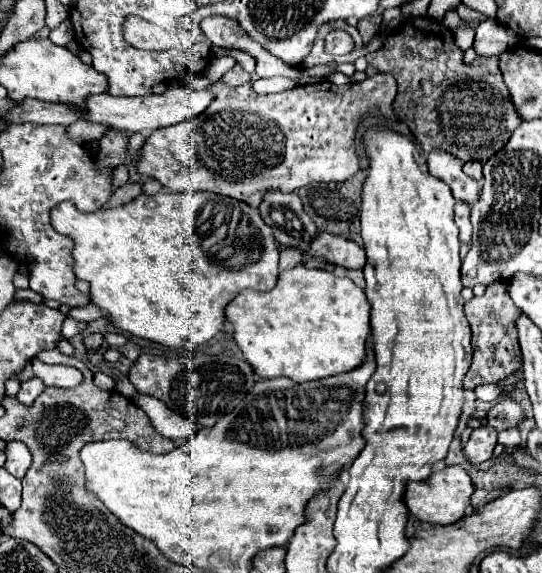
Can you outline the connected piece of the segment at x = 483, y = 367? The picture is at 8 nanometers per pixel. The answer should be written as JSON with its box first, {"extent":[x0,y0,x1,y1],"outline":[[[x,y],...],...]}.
{"extent":[464,282,522,390],"outline":[[[494,282],[486,286],[484,296],[466,302],[466,318],[472,328],[472,348],[474,358],[468,374],[464,376],[464,389],[474,390],[482,384],[498,383],[512,374],[512,366],[522,366],[522,354],[518,344],[518,330],[514,320],[520,310],[510,302],[504,282]]]}

